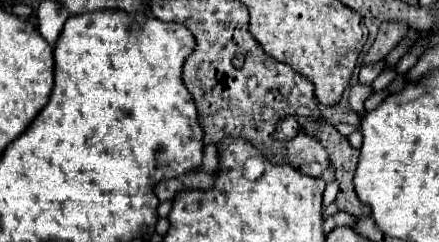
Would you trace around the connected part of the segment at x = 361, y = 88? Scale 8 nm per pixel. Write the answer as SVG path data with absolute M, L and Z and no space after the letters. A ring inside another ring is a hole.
M363 83L353 85L353 87L351 87L351 93L349 93L349 105L351 105L351 109L353 109L355 113L365 113L363 103L365 103L365 99L367 99L371 93L373 93L371 85L363 85Z

